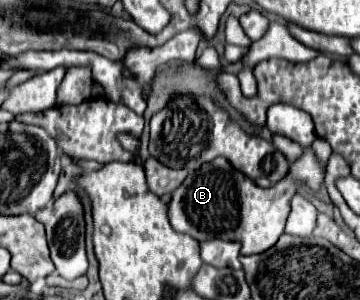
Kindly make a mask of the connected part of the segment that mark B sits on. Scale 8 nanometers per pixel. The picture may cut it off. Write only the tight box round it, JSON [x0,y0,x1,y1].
[170,149,324,255]

